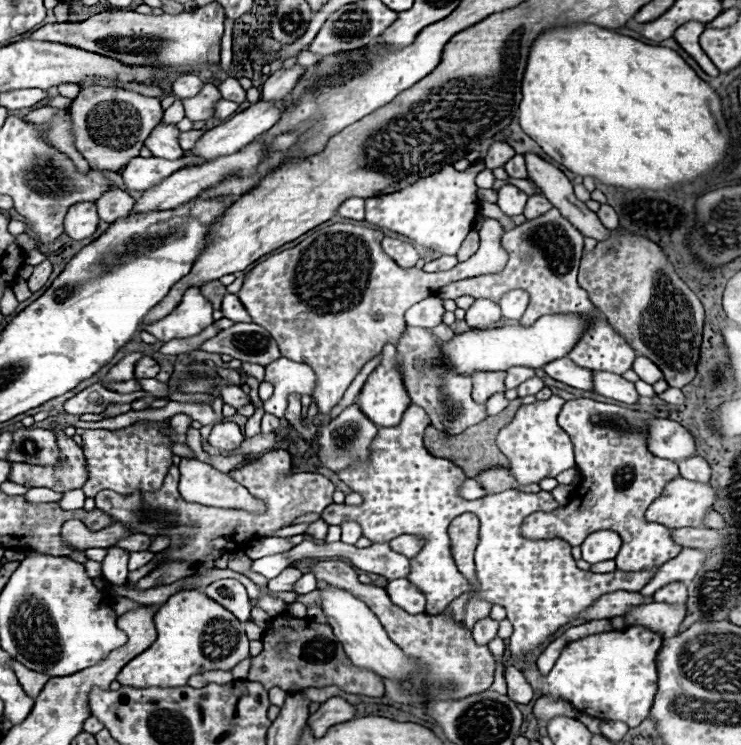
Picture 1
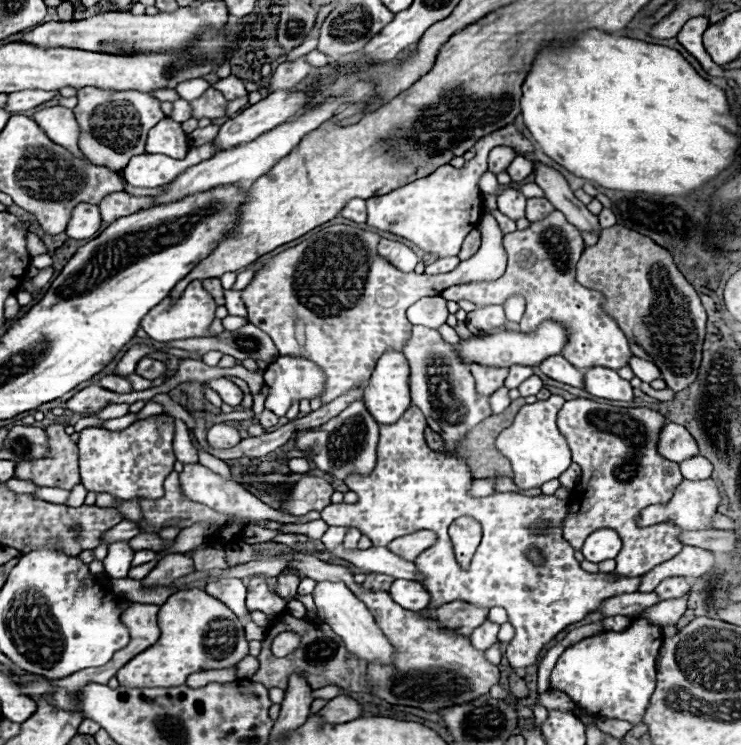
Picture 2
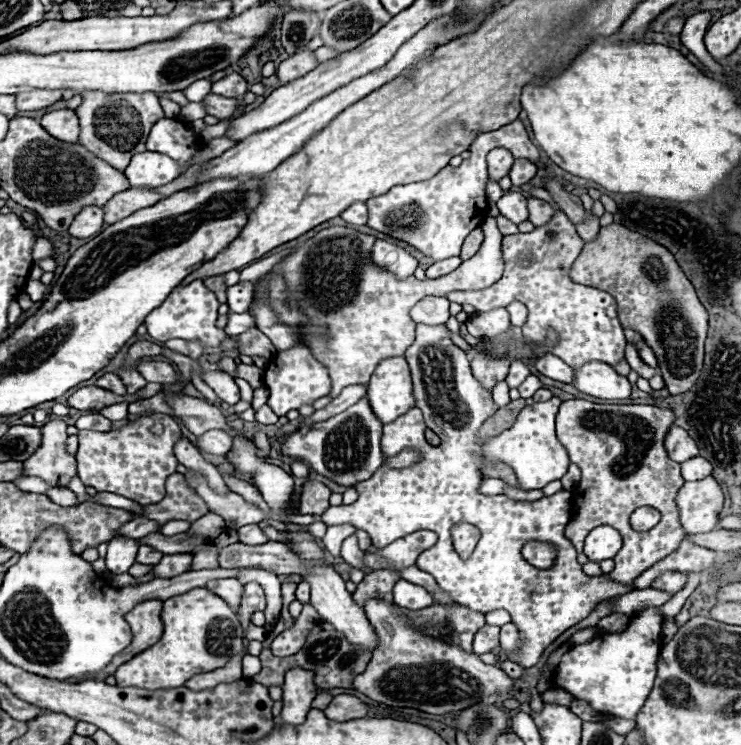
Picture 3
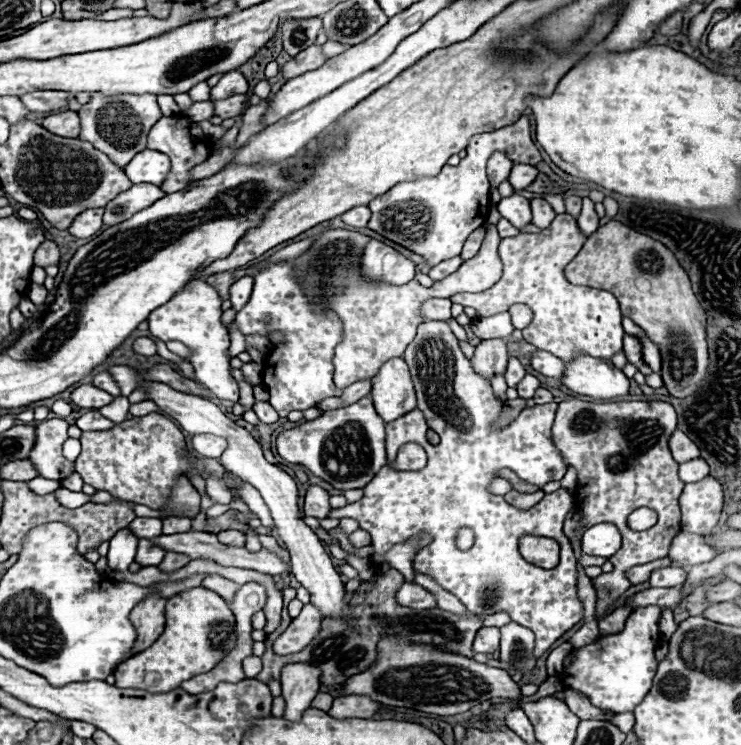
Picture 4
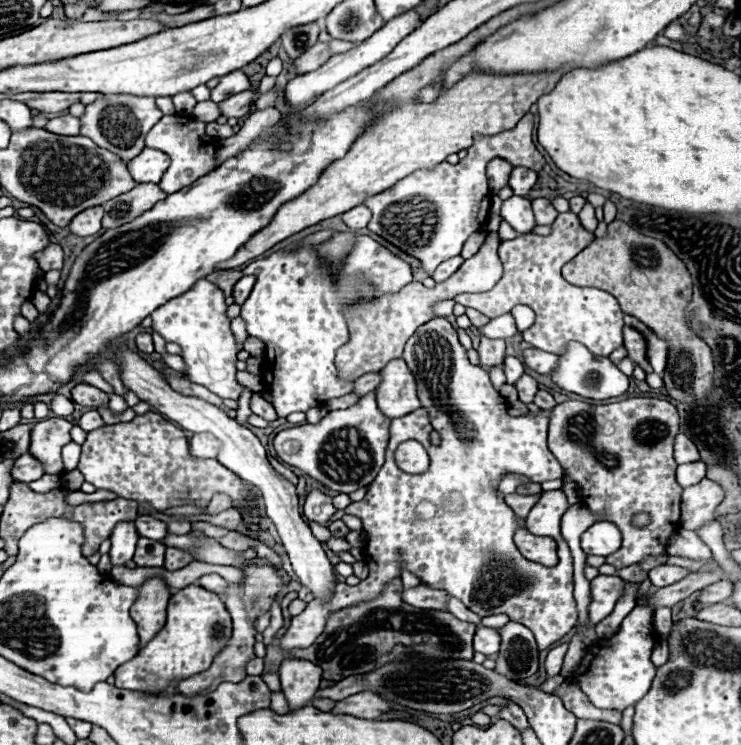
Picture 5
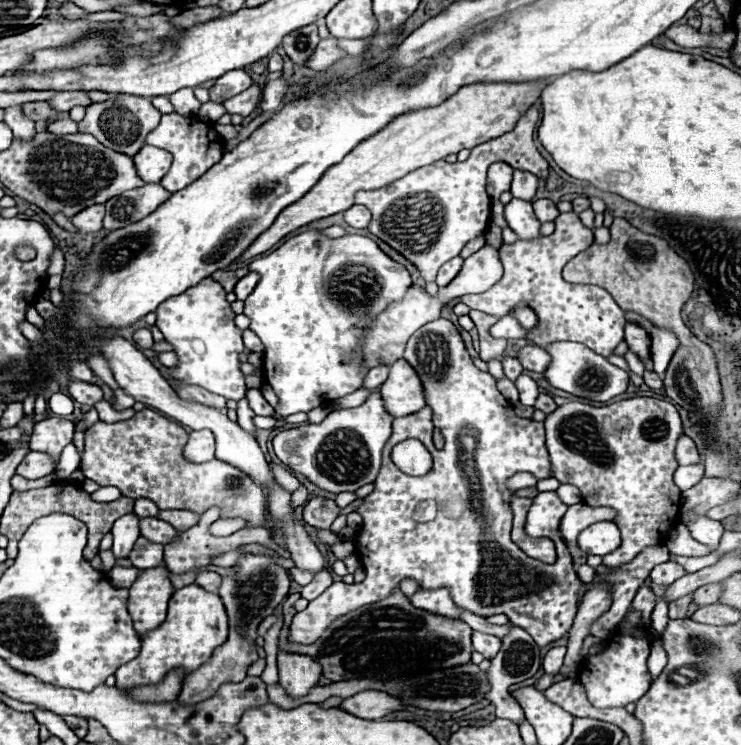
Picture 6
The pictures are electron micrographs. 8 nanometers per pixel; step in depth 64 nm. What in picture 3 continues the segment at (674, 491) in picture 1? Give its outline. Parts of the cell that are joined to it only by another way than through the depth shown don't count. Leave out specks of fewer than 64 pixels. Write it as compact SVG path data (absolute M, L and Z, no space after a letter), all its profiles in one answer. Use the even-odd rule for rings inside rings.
M712 476L700 482L686 482L676 496L682 526L684 518L716 518L722 510L722 502L722 488ZM642 506L640 510L634 510L630 516L630 524L634 530L648 530L652 526L656 526L660 520L660 512L648 506Z

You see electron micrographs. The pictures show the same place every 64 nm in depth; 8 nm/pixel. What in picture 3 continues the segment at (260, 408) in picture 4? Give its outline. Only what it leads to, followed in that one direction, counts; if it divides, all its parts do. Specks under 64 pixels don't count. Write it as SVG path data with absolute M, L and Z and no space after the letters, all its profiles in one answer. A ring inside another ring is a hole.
M264 404L262 408L256 410L256 420L260 424L276 424L278 422L278 416L272 412L272 408L268 404Z

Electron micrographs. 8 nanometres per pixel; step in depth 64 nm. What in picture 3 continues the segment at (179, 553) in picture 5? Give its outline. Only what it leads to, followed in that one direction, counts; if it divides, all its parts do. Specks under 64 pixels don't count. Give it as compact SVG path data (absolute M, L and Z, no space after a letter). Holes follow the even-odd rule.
M166 554L160 564L154 566L154 574L158 578L174 578L190 570L192 556L190 554Z

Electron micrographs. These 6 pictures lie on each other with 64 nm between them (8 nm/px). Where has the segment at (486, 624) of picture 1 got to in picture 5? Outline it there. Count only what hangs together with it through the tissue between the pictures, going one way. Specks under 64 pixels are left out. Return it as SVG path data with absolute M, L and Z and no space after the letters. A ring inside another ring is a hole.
M478 628L474 634L474 650L494 656L500 650L500 634L492 628Z

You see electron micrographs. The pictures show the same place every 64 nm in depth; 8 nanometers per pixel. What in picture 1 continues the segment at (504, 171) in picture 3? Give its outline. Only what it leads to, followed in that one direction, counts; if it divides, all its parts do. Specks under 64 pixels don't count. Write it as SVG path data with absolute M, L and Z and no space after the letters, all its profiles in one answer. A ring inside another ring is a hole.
M494 142L486 154L486 168L502 168L510 158L514 158L514 150L506 142Z

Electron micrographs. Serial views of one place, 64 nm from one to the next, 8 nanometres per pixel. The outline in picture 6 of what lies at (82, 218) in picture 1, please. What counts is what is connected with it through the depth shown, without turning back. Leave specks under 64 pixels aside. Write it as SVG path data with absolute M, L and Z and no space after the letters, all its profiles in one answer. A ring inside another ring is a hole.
M88 206L88 210L82 210L80 214L72 216L72 222L80 232L92 234L102 230L102 218L104 218L104 206Z

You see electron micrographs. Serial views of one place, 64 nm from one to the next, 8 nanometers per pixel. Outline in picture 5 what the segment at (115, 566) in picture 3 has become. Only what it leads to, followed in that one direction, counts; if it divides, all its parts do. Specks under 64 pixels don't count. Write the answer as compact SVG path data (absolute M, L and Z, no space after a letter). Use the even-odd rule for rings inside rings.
M120 522L110 540L112 540L112 548L110 548L110 558L112 558L112 564L114 566L124 566L128 560L132 560L134 556L134 548L136 548L136 542L138 542L138 534L136 534L136 526L134 522Z

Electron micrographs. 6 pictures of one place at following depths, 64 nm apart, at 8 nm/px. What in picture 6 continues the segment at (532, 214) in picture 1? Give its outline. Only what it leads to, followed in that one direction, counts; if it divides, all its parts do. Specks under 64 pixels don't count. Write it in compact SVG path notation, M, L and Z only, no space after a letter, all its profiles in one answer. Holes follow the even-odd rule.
M548 198L534 200L532 206L534 206L534 212L536 212L536 216L538 216L540 222L552 222L560 214L558 208L556 208L556 204L552 200L548 200Z

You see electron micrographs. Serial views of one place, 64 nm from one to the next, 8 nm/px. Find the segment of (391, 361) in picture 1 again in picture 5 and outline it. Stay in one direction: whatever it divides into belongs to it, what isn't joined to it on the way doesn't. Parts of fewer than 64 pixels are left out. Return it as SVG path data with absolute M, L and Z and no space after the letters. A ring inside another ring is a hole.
M402 358L388 362L382 368L382 382L376 388L378 408L388 418L400 418L418 410L420 398L416 392L416 380Z

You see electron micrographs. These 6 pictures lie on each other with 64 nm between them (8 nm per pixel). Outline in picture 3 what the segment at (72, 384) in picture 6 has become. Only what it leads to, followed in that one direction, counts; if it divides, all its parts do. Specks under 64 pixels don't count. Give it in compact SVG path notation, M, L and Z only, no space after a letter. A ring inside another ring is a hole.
M84 386L80 390L76 390L70 398L68 398L68 406L76 408L76 410L88 410L88 412L100 412L102 408L116 404L116 402L134 402L136 398L132 396L116 396L104 388L98 386Z

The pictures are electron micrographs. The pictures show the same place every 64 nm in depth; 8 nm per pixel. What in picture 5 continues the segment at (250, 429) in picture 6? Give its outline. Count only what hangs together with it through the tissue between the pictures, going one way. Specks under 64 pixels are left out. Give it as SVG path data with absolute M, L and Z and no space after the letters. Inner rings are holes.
M246 388L244 392L242 392L242 396L240 396L240 400L238 400L238 416L236 416L236 420L242 424L242 426L248 426L248 416L252 414L250 412L250 390Z

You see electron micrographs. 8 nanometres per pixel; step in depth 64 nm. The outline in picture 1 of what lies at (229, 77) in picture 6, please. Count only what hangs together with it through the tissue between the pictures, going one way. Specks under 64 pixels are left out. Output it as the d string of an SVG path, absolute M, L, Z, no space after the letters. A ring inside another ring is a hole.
M226 78L218 90L222 92L222 98L224 100L232 100L232 102L238 102L242 104L246 100L246 90L240 86L240 82L236 78Z

